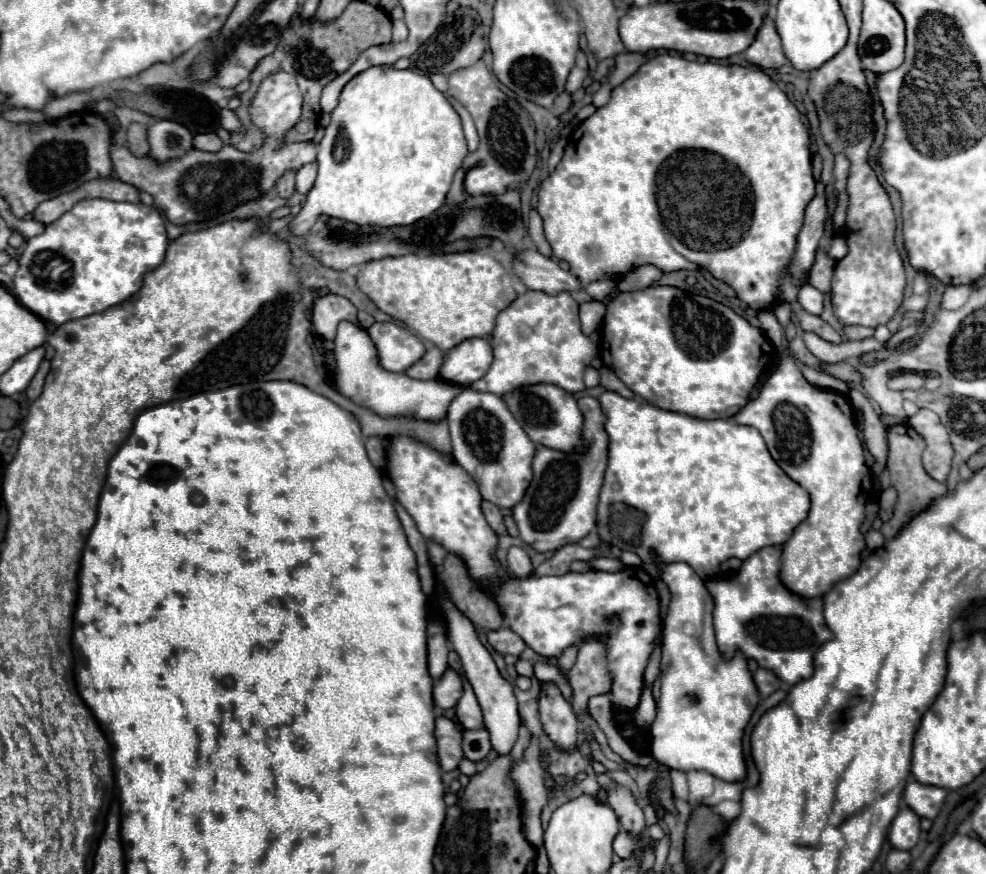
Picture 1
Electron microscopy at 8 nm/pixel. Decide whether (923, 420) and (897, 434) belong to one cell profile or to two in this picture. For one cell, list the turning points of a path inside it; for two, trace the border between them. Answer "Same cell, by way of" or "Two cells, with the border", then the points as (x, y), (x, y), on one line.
Two cells, with the border (905, 422), (912, 426), (926, 442), (925, 451), (921, 456), (926, 473), (932, 479), (945, 483)

